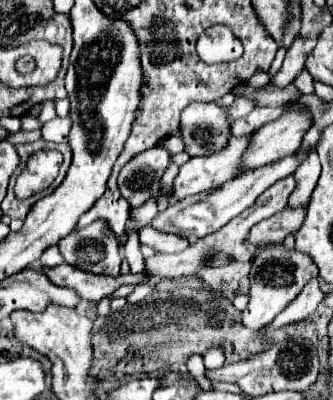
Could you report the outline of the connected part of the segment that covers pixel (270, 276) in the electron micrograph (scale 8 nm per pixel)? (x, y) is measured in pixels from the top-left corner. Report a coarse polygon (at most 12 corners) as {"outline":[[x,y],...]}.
{"outline":[[258,247],[242,323],[260,329],[316,277],[310,255]]}

